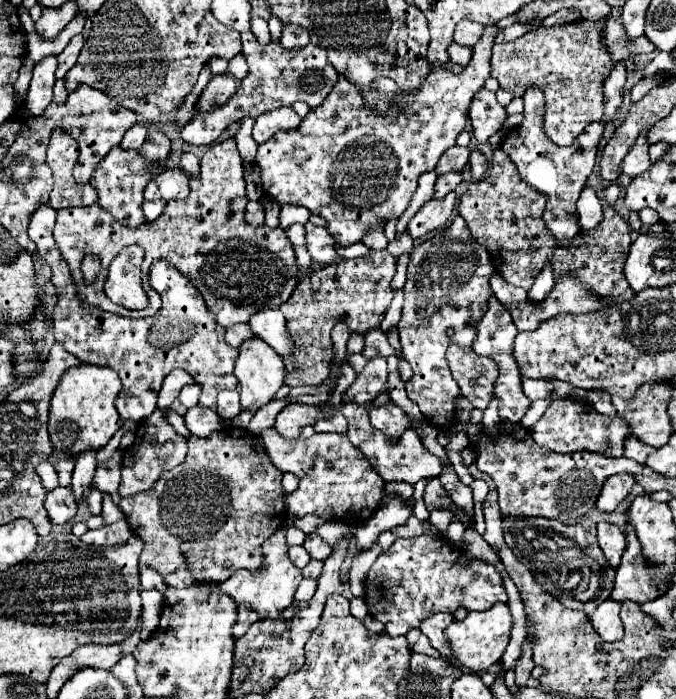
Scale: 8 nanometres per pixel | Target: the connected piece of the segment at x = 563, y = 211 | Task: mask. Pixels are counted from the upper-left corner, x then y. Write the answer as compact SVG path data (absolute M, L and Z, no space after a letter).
M527 89L523 95L525 101L525 119L523 123L509 131L505 141L501 143L501 149L511 157L517 171L521 173L523 181L537 189L539 193L547 195L547 207L545 207L545 223L547 229L557 237L557 241L567 243L575 233L579 233L579 225L575 225L575 201L579 199L579 193L583 191L583 185L587 183L587 177L593 171L593 165L597 158L597 143L603 137L604 123L591 123L587 129L573 141L569 147L557 147L545 133L543 133L543 93L541 89Z

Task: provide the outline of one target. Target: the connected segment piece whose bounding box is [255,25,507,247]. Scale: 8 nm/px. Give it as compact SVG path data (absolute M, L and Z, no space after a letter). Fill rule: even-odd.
M487 25L479 43L473 47L471 63L459 75L449 77L449 69L433 67L415 93L403 97L399 95L389 103L389 109L385 113L377 113L375 109L367 107L363 103L361 87L351 83L347 77L339 75L333 91L327 95L323 105L311 109L307 117L301 121L299 129L279 131L269 141L259 145L255 163L261 167L265 195L273 197L279 203L305 205L311 213L327 219L329 233L335 239L339 239L343 247L361 241L361 237L371 225L401 217L411 201L411 195L417 189L419 175L433 171L439 157L449 147L455 145L455 137L465 129L467 113L471 117L473 135L479 143L487 143L489 137L503 127L507 119L505 109L497 103L495 93L481 89L485 85L485 79L491 75L489 61L491 61L493 39L497 33L499 33L497 25ZM399 109L405 109L405 115L395 115Z

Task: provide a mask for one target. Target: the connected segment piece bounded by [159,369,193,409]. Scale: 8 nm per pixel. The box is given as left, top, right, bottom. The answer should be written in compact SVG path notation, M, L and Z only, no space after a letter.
M173 369L165 381L163 381L163 387L161 387L161 393L159 393L159 407L165 409L169 407L181 393L181 389L185 385L191 385L193 383L193 377L189 373L185 373L183 369Z

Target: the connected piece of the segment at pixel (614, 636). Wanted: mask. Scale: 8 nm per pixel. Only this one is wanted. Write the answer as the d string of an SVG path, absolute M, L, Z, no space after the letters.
M607 599L603 601L595 613L591 615L591 623L595 631L605 639L605 641L617 641L622 639L624 628L620 619L621 603Z

